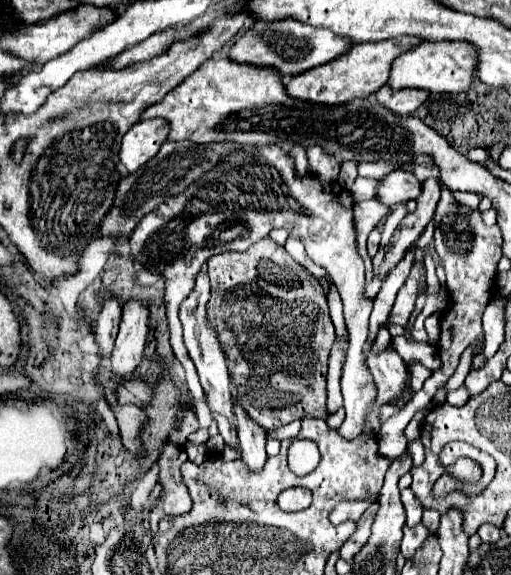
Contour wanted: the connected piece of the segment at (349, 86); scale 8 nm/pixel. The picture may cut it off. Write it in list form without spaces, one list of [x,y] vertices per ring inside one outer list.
[[[402,36],[402,38],[392,38],[392,40],[382,40],[382,42],[370,42],[370,44],[354,44],[352,50],[338,60],[306,70],[286,82],[286,94],[294,96],[296,100],[310,102],[316,106],[342,106],[348,104],[354,98],[366,98],[378,88],[382,88],[388,80],[390,66],[394,58],[398,58],[402,52],[412,50],[418,44],[418,38]]]

